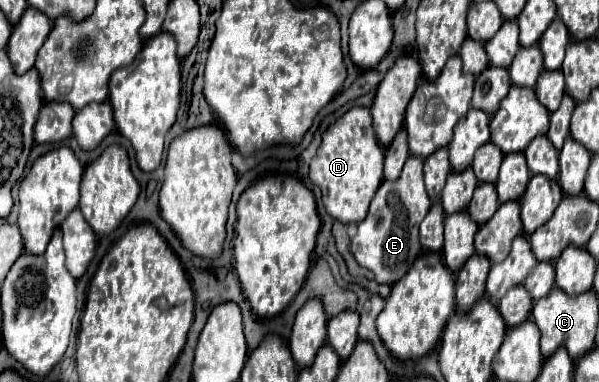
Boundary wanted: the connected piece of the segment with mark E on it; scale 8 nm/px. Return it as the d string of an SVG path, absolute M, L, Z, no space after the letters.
M411 155L397 179L383 181L369 207L369 215L351 231L351 253L361 267L375 273L379 283L393 285L421 253L419 225L431 207L431 199L421 181L421 165L423 159Z

